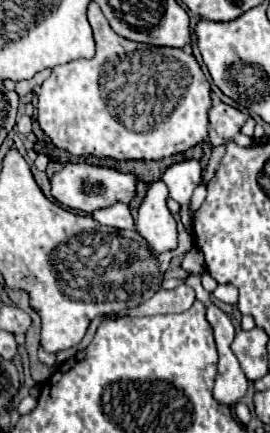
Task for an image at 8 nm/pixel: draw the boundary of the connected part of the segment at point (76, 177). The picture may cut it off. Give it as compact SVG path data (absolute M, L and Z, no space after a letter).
M67 163L59 173L51 177L51 195L61 205L91 215L93 211L105 209L115 203L129 203L137 195L137 177L133 173L121 173L111 167L99 167L89 163Z

